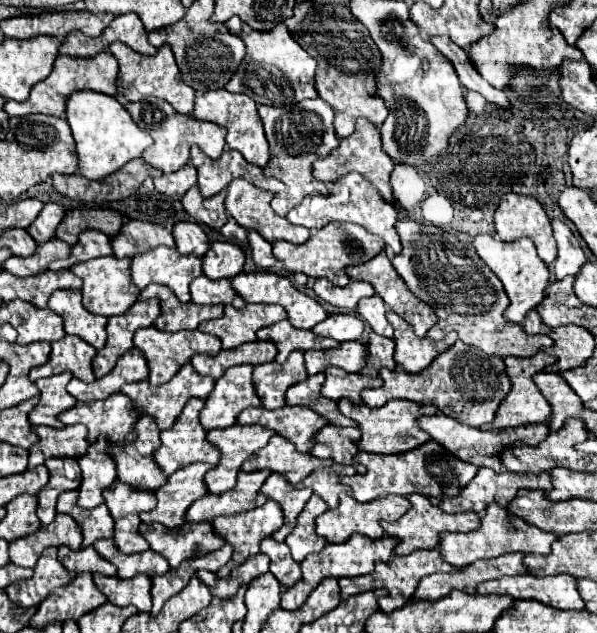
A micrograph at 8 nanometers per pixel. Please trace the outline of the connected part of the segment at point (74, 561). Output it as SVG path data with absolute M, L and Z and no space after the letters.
M93 546L71 552L69 548L59 548L59 562L65 566L65 570L69 574L83 574L83 572L91 572L91 574L103 574L103 576L115 576L117 568L113 564L109 564L107 560L103 560Z

